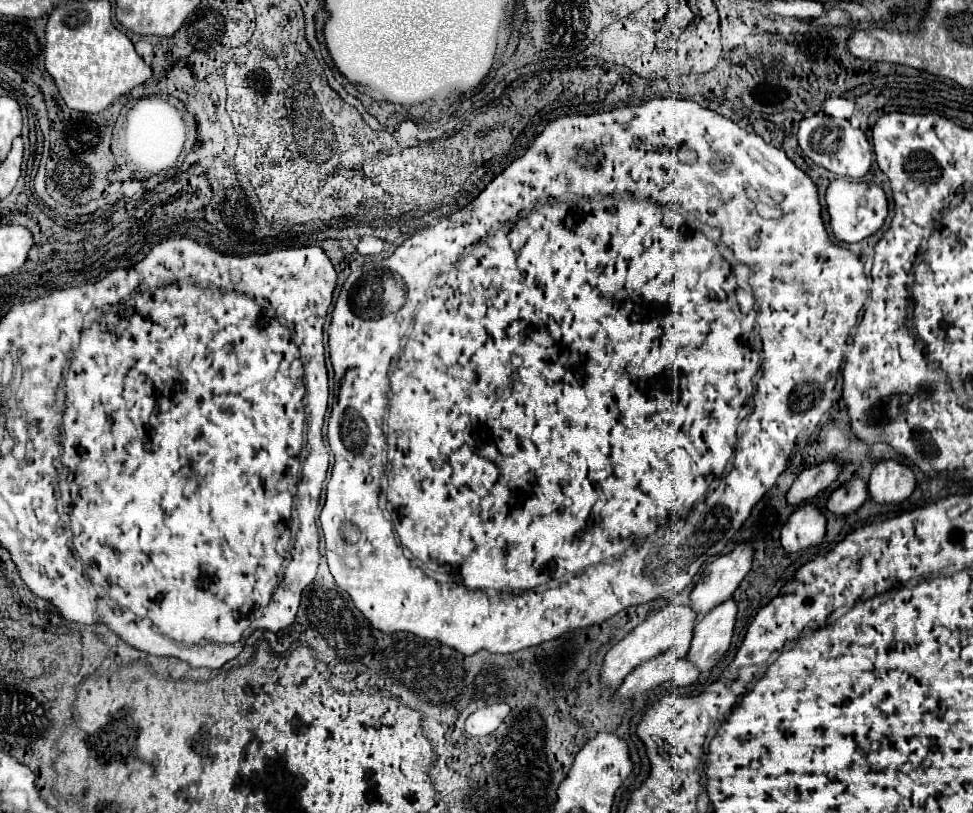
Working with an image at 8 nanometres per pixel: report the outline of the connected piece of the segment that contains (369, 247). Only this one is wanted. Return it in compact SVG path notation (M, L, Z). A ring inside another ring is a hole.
M365 236L365 238L361 238L361 242L357 244L357 250L359 250L359 254L363 254L363 256L377 256L383 252L383 240L372 236Z

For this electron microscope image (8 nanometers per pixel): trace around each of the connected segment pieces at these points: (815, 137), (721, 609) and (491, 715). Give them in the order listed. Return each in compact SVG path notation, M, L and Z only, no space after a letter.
M825 114L803 118L799 124L797 138L799 138L799 146L807 158L811 158L817 166L827 168L829 172L833 172L837 176L843 176L847 180L861 180L871 168L871 160L873 160L871 144L859 128L853 128L849 124L849 120L831 118Z
M729 598L695 624L687 660L701 674L709 672L717 664L717 660L727 652L735 626L735 614L737 614L735 600Z
M491 704L487 708L481 708L477 712L473 712L467 722L465 722L465 730L471 736L487 736L491 732L495 732L499 728L499 724L505 720L505 716L509 714L509 706L507 704Z

